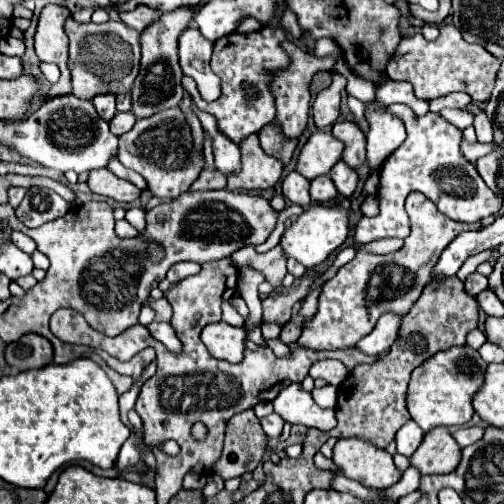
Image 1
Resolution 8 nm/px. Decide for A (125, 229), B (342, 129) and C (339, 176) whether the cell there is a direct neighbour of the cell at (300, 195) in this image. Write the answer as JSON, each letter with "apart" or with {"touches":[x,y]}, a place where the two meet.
{"A":"apart","B":"apart","C":"apart"}

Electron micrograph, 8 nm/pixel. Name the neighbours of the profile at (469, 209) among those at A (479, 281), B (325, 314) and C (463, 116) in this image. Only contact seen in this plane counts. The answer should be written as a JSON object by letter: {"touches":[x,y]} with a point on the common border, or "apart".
{"A":"apart","B":{"touches":[434,205]},"C":{"touches":[450,122]}}

